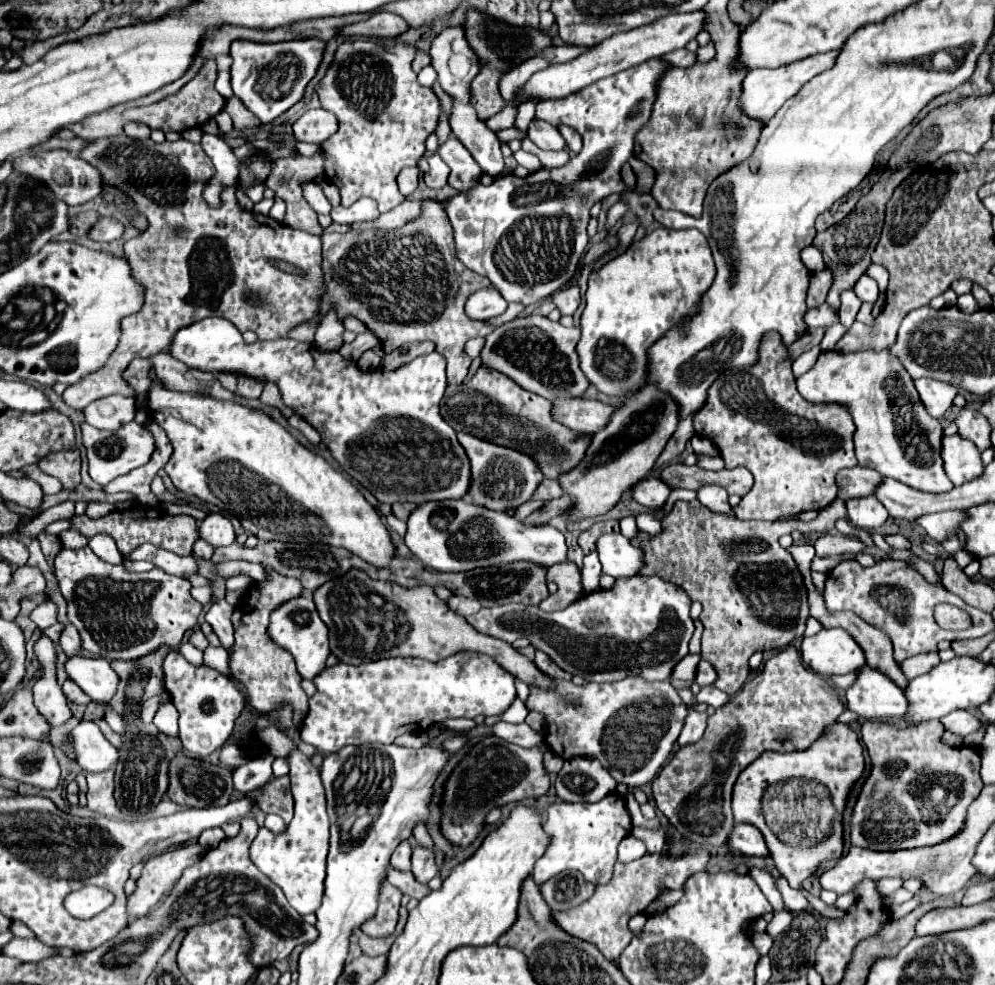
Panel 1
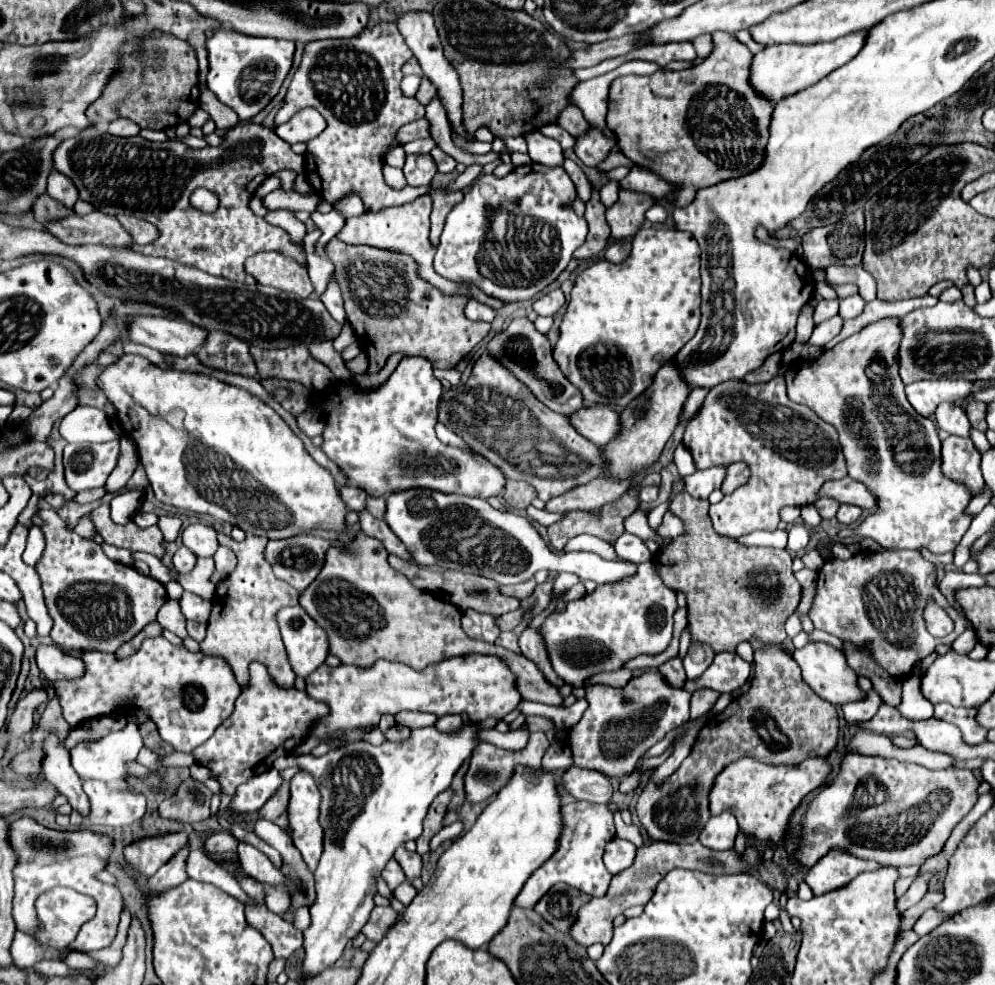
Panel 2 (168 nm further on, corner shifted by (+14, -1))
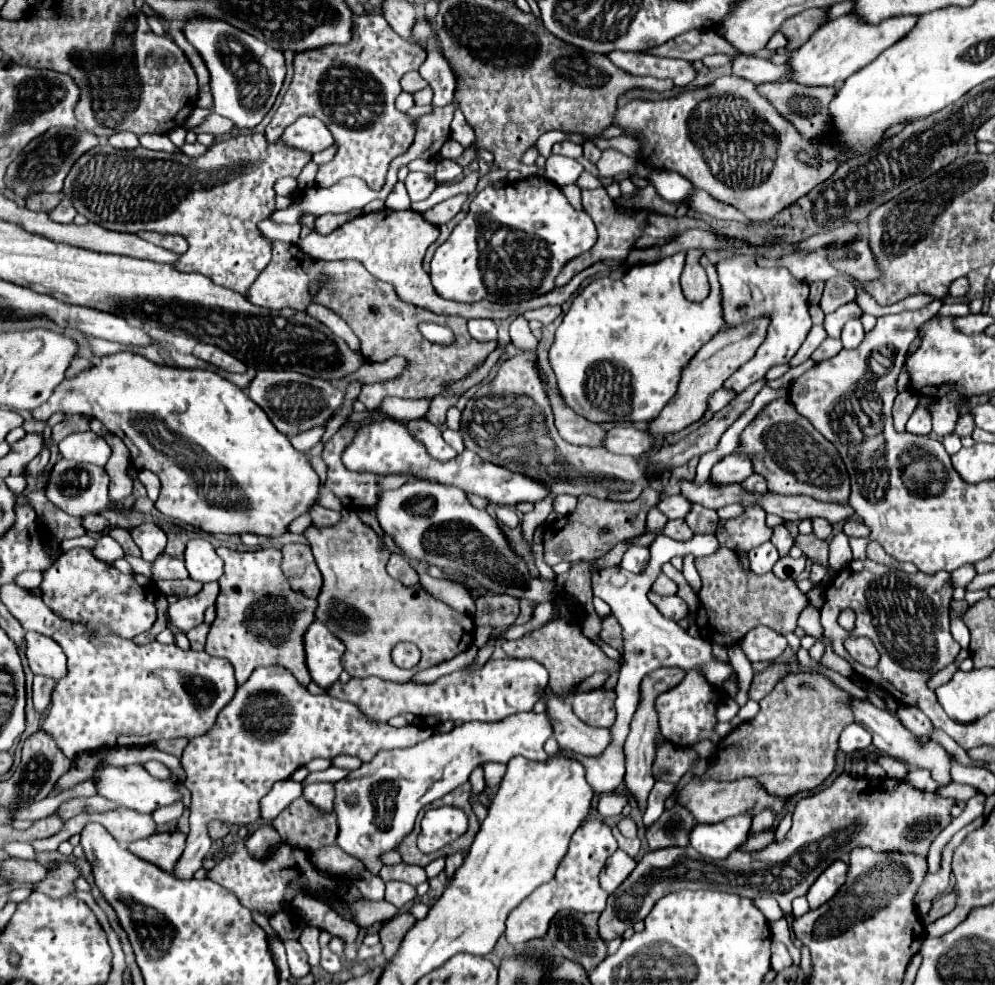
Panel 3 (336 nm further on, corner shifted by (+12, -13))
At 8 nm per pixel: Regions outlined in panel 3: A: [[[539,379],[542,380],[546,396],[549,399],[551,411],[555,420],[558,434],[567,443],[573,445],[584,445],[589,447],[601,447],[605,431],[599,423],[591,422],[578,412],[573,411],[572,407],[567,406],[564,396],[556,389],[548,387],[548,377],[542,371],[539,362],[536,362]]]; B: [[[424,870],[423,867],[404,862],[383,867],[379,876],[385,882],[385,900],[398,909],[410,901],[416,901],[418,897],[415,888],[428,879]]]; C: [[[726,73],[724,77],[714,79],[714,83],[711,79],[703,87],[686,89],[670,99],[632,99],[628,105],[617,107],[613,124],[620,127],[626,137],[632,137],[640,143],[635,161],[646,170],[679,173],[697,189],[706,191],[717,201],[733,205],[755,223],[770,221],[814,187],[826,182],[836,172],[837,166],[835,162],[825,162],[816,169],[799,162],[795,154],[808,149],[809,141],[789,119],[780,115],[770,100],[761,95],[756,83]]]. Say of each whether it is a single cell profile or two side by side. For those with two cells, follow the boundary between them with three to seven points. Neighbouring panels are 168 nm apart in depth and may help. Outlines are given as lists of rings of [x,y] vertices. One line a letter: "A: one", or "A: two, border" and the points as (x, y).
A: one
B: two, border (385, 883), (390, 880), (399, 880), (415, 887)
C: one

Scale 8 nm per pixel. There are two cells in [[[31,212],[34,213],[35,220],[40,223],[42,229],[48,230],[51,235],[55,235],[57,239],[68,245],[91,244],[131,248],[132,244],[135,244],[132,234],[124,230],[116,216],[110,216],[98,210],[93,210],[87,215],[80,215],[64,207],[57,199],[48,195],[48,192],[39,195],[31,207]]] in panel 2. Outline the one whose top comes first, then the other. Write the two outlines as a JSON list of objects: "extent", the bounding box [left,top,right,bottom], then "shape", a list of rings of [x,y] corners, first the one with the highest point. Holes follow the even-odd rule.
[{"extent":[31,192,73,225],"shape":[[[44,192],[39,195],[39,198],[35,200],[31,207],[31,212],[34,213],[36,222],[43,225],[45,222],[52,222],[52,220],[63,219],[67,217],[73,210],[67,209],[57,199],[48,195],[48,192]]]},{"extent":[41,210,132,248],"shape":[[[93,210],[87,215],[71,213],[63,219],[52,220],[41,225],[51,235],[68,245],[105,245],[131,248],[132,234],[124,230],[116,216]]]}]

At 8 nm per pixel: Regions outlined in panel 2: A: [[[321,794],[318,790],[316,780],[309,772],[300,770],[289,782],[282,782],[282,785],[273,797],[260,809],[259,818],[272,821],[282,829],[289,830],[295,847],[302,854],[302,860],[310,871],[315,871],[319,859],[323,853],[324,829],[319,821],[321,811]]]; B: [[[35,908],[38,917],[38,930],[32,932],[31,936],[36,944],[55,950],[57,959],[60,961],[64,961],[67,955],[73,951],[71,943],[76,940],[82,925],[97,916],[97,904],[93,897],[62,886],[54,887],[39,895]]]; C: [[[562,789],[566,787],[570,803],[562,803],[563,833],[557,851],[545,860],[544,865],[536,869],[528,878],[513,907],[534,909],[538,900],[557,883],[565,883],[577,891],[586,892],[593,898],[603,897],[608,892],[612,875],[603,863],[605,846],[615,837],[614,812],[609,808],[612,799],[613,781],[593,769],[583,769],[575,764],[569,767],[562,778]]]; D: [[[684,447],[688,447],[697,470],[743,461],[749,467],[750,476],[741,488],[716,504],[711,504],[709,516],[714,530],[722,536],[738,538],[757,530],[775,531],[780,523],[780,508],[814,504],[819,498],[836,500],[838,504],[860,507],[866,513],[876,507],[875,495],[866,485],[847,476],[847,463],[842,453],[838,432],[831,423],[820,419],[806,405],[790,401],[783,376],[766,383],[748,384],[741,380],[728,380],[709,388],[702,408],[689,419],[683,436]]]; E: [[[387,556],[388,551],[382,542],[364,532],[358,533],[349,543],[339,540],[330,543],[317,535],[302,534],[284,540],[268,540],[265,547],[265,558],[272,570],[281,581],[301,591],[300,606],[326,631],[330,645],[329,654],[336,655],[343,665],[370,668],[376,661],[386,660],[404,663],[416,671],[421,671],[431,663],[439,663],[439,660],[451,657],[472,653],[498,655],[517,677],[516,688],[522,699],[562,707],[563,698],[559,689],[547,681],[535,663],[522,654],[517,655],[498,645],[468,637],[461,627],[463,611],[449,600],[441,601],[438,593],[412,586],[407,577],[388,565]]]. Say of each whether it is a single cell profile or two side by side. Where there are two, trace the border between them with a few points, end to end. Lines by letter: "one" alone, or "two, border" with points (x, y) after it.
A: two, border (289, 782), (287, 806), (289, 829)
B: one
C: two, border (570, 799), (589, 801), (608, 804)
D: two, border (847, 476), (828, 480), (817, 491), (816, 496), (818, 498)
E: two, border (331, 543), (325, 551), (323, 564), (316, 578), (301, 592)

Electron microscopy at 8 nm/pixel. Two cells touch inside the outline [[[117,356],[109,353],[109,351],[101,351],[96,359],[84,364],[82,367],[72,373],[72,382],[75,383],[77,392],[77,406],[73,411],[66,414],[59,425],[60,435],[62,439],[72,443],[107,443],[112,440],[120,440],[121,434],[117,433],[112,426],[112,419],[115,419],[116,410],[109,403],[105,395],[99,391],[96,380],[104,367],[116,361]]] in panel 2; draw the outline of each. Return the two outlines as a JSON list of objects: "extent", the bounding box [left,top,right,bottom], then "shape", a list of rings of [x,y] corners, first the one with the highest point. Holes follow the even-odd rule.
[{"extent":[72,351,117,419],"shape":[[[101,351],[96,359],[84,364],[82,367],[72,373],[72,382],[75,383],[77,392],[77,406],[94,407],[104,411],[109,419],[115,419],[116,410],[109,403],[105,395],[99,391],[96,380],[104,367],[116,361],[117,356],[109,351]]]},{"extent":[60,406,121,444],"shape":[[[76,406],[61,420],[60,435],[68,444],[107,443],[121,438],[112,426],[112,419],[94,407]]]}]

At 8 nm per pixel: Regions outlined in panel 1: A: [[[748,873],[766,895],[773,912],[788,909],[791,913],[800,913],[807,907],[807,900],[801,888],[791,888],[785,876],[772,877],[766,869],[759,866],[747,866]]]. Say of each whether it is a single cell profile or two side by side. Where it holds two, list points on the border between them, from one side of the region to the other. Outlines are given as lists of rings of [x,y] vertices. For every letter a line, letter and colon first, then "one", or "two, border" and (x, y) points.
A: two, border (774, 878), (775, 887), (787, 908)

